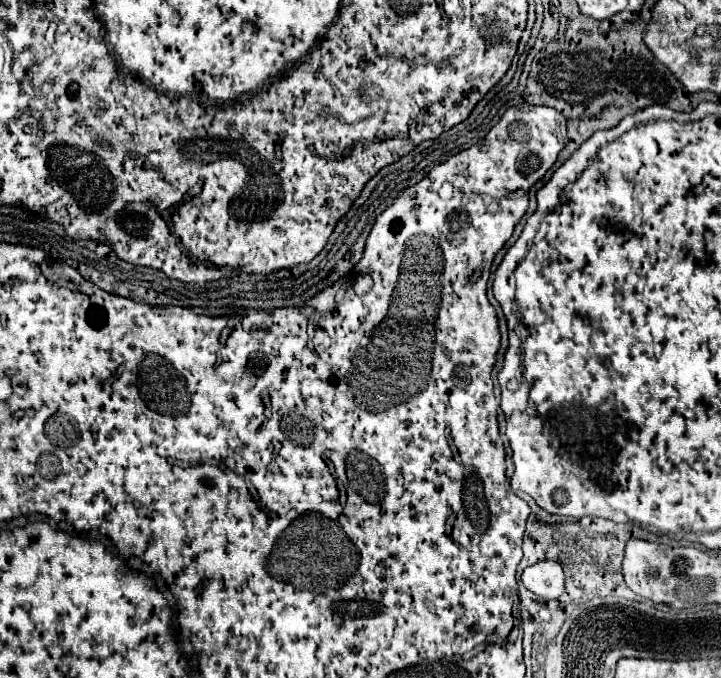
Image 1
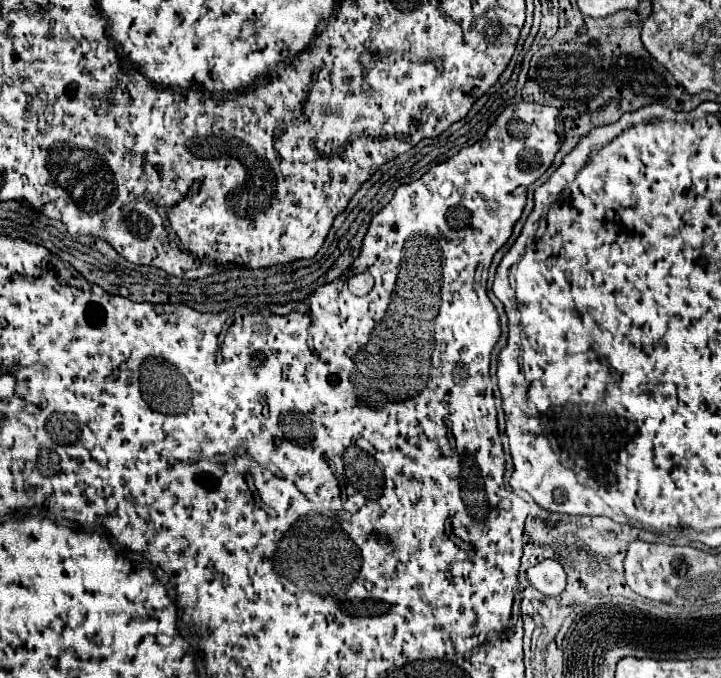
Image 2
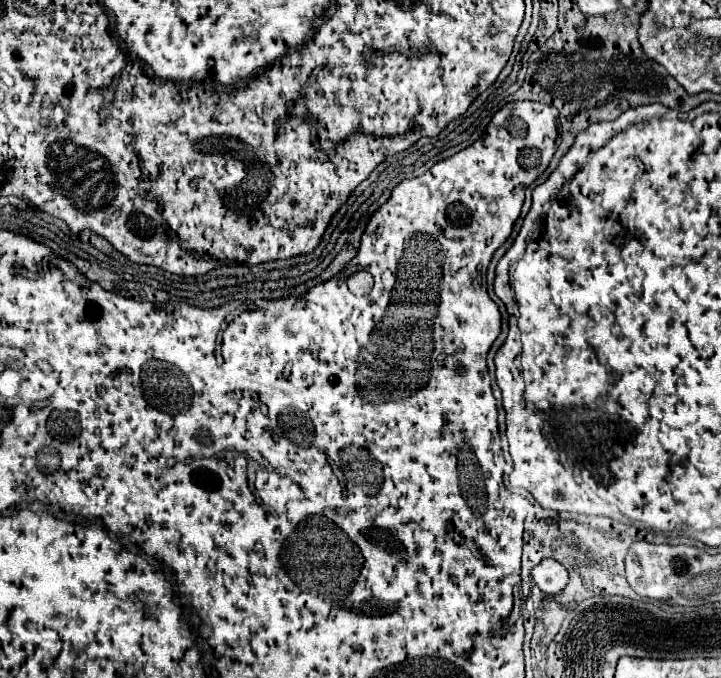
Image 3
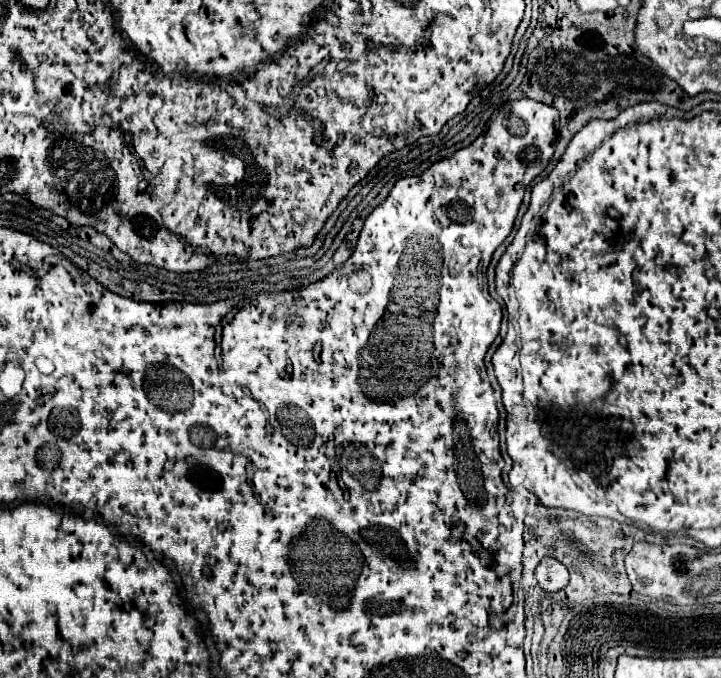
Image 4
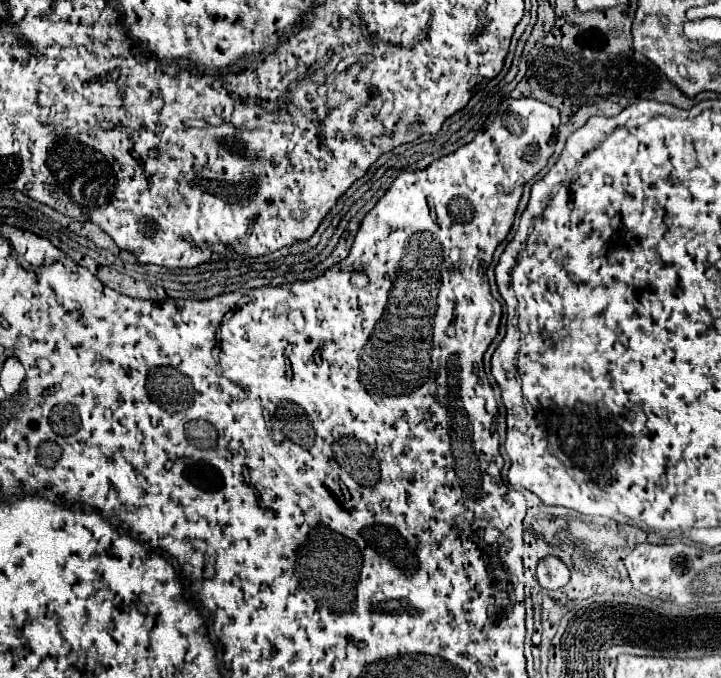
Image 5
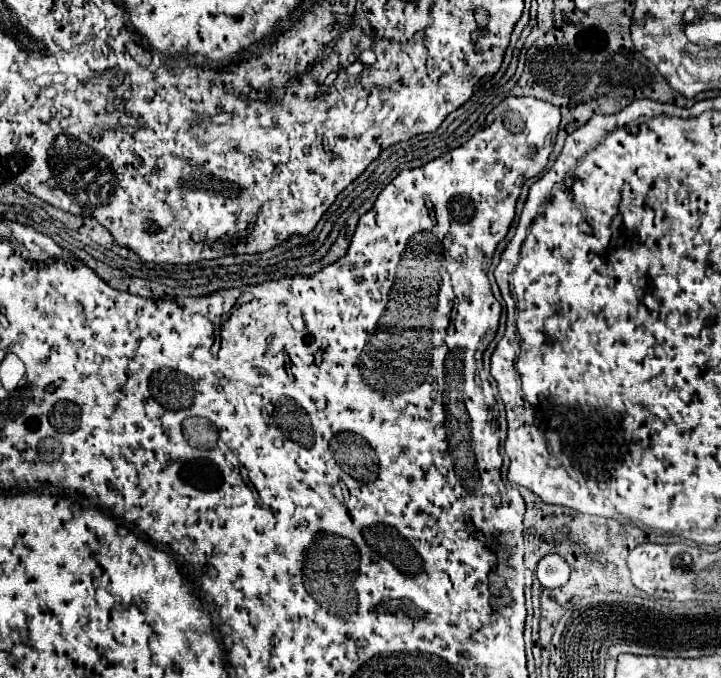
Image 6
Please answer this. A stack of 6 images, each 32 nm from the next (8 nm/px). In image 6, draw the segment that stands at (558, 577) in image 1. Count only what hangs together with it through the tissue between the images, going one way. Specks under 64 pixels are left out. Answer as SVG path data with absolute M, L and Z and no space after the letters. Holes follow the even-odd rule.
M546 554L536 566L536 576L544 588L558 588L568 582L570 566L566 564L564 556Z

